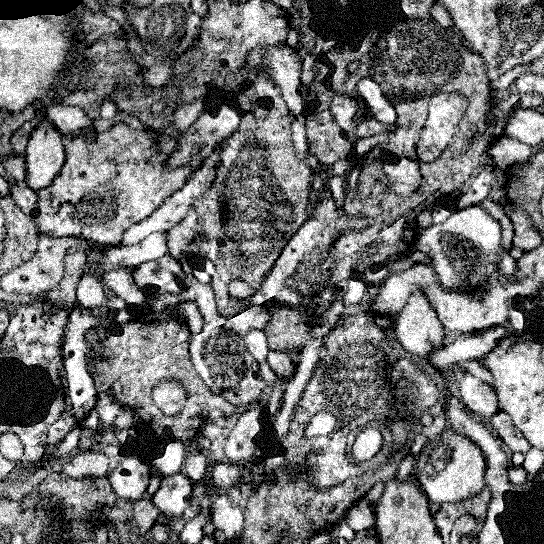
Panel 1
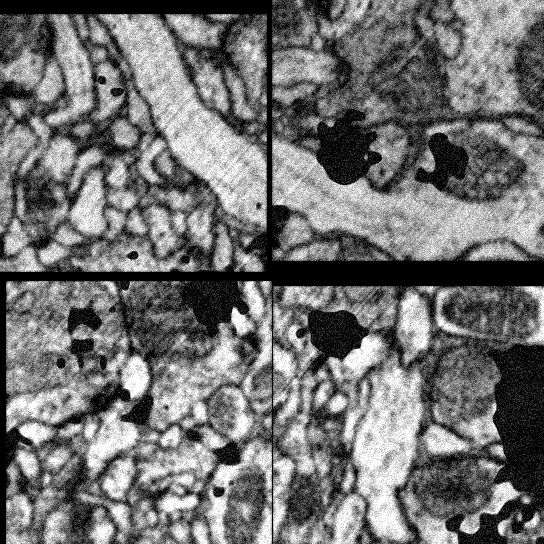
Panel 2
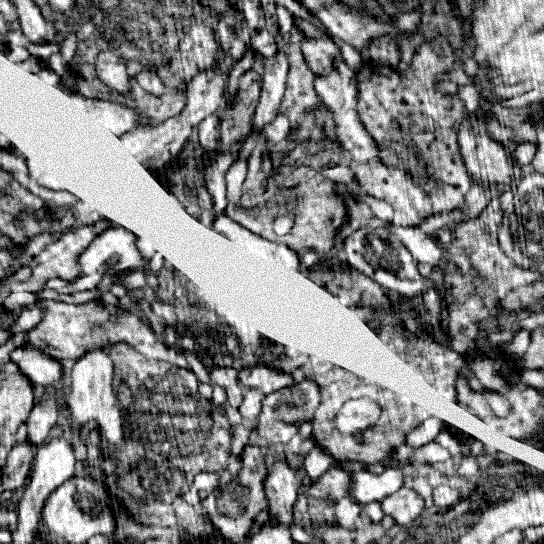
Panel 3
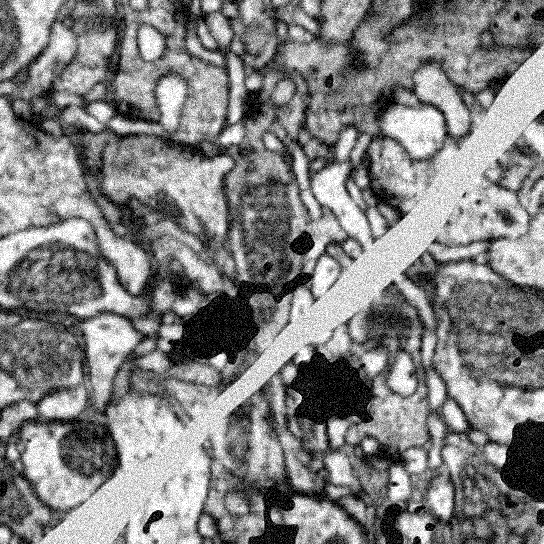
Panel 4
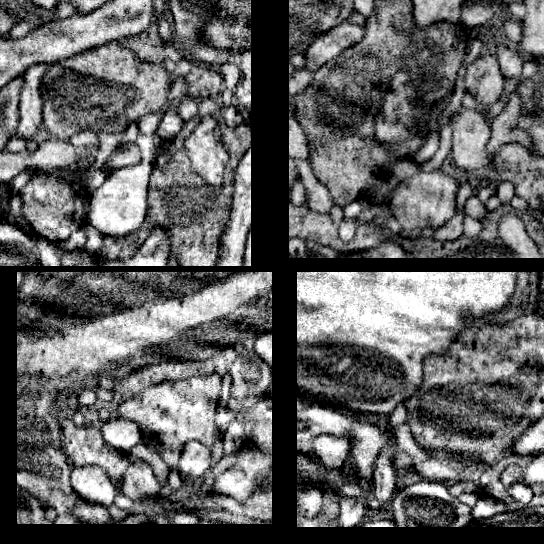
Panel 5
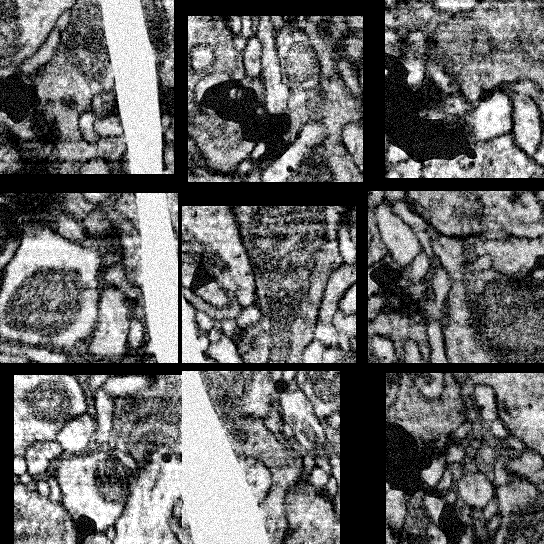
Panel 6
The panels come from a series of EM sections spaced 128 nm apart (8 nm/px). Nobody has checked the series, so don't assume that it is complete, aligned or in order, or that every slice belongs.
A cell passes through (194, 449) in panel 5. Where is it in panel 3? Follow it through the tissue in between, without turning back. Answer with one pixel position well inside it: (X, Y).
(349, 515)

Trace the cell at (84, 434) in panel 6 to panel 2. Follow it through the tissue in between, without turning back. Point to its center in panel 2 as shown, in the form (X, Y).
(441, 442)

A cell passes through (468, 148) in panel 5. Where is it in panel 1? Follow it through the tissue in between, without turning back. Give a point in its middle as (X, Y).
(419, 330)

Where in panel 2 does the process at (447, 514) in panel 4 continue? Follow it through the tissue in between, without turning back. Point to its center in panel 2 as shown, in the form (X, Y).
(117, 480)

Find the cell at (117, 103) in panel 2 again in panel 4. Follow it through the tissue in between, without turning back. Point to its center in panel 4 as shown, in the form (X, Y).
(431, 86)

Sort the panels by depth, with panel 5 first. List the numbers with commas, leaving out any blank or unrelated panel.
5, 3, 1, 6, 4, 2

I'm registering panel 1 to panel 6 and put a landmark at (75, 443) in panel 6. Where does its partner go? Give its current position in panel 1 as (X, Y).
(478, 418)

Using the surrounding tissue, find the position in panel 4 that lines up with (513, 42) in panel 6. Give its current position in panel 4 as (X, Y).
(445, 38)

